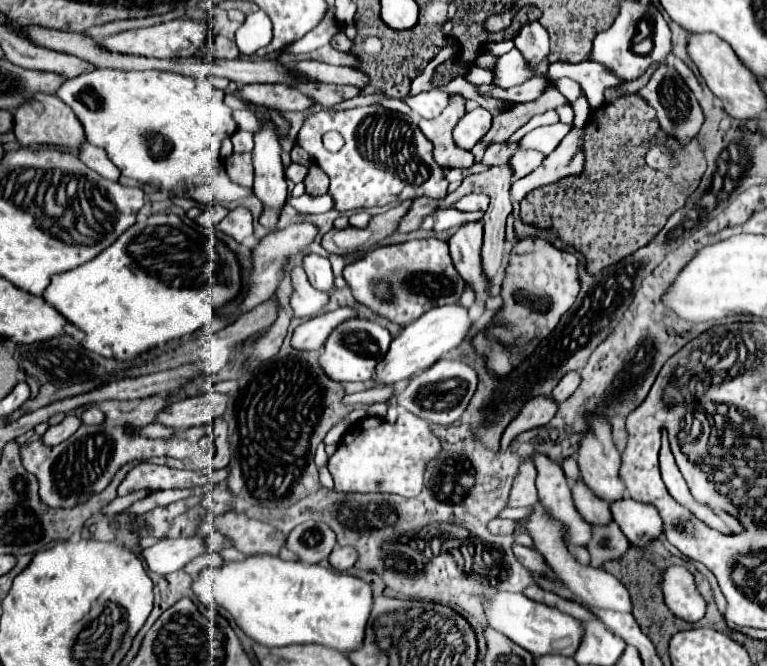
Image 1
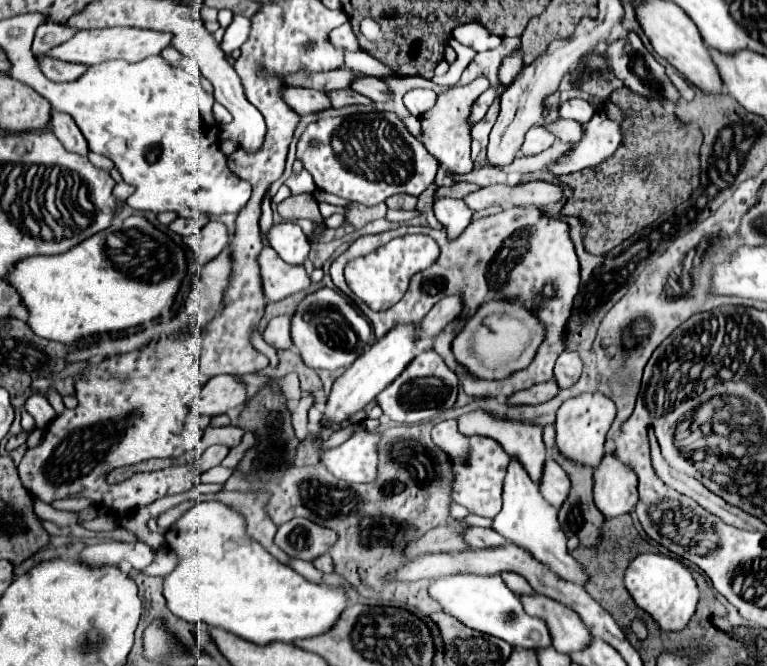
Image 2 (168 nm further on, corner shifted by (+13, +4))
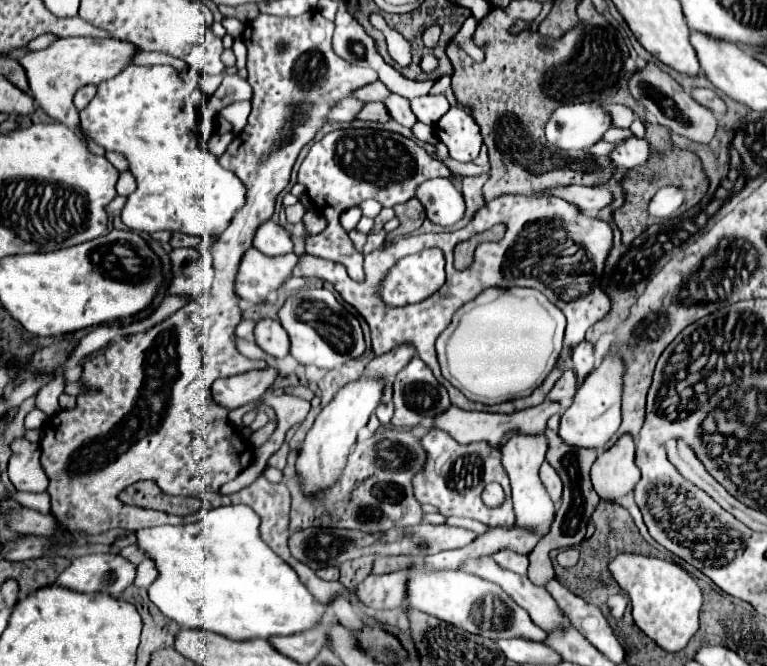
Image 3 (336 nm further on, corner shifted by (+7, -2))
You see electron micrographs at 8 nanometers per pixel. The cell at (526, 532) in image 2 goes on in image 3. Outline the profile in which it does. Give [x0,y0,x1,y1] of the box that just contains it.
[501,435,555,537]

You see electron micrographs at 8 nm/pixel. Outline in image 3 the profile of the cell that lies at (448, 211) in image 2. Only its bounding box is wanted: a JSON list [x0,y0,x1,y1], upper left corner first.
[415,179,465,227]

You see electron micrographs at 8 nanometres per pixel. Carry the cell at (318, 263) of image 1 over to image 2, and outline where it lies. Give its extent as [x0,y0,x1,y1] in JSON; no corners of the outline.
[267,221,309,265]

